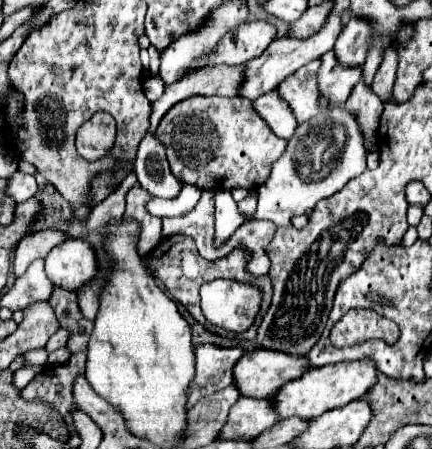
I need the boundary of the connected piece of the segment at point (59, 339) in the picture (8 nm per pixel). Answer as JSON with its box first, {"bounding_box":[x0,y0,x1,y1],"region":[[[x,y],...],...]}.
{"bounding_box":[46,328,68,352],"region":[[[60,328],[60,330],[58,330],[58,332],[56,332],[56,334],[54,334],[54,336],[48,340],[46,350],[48,350],[48,352],[54,352],[56,348],[62,348],[62,346],[66,344],[66,338],[68,338],[68,334],[66,334],[66,332]]]}

